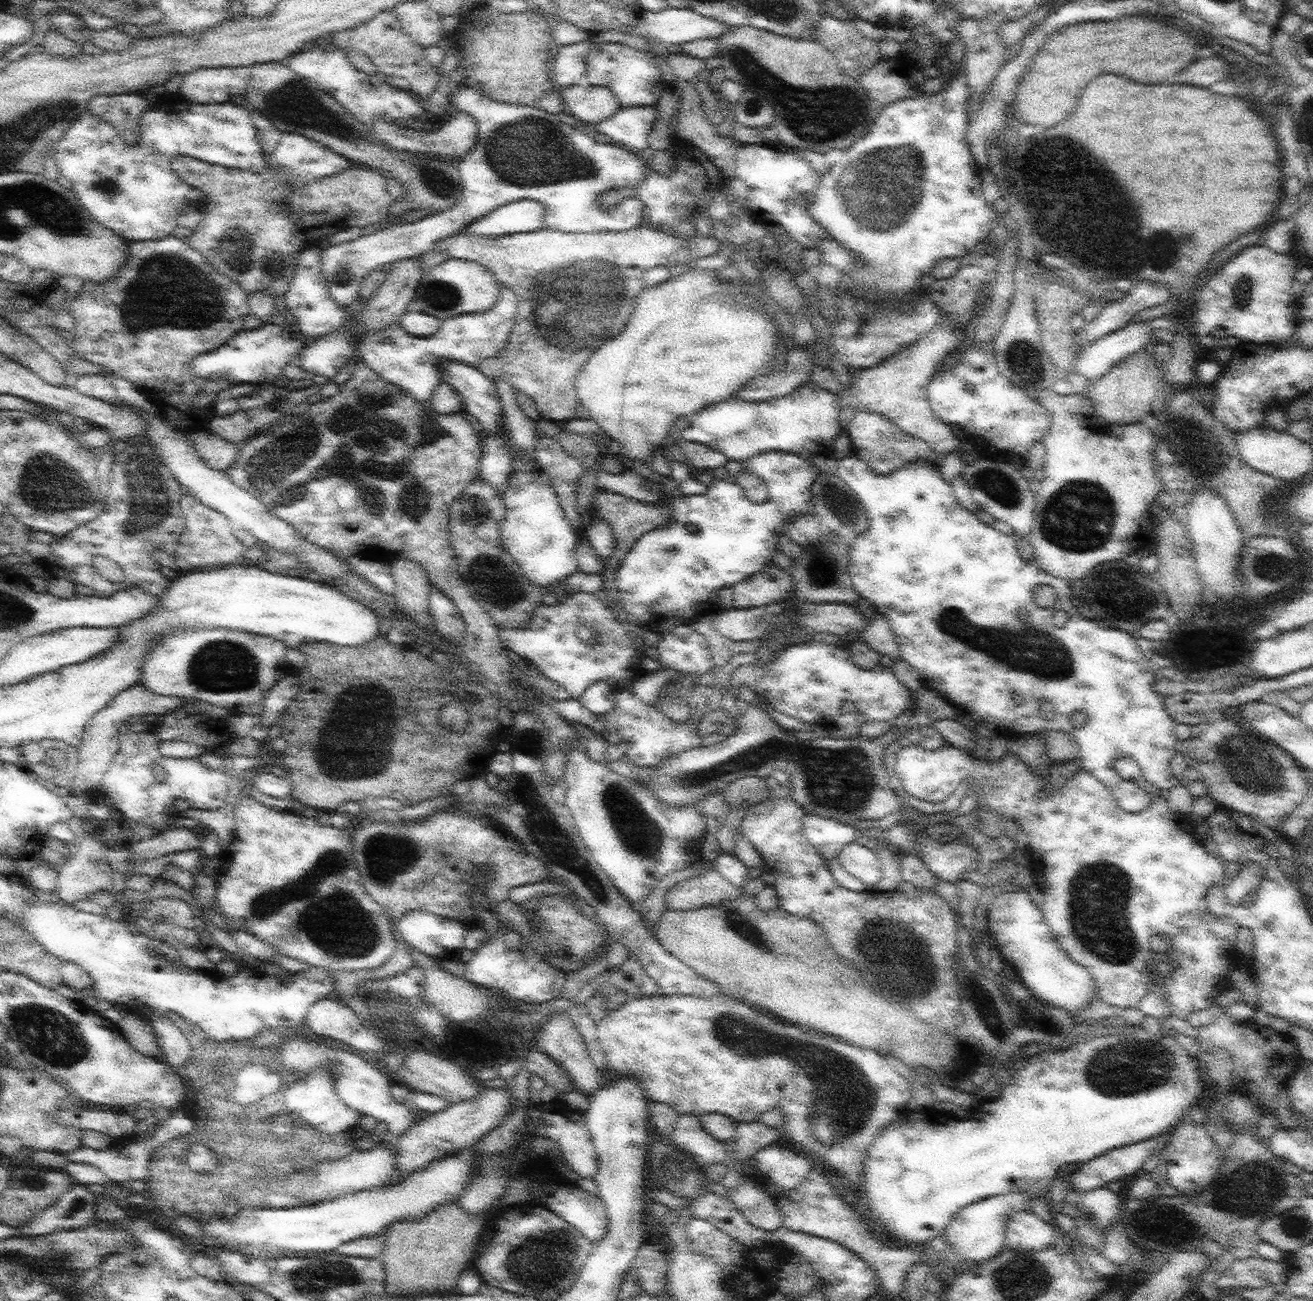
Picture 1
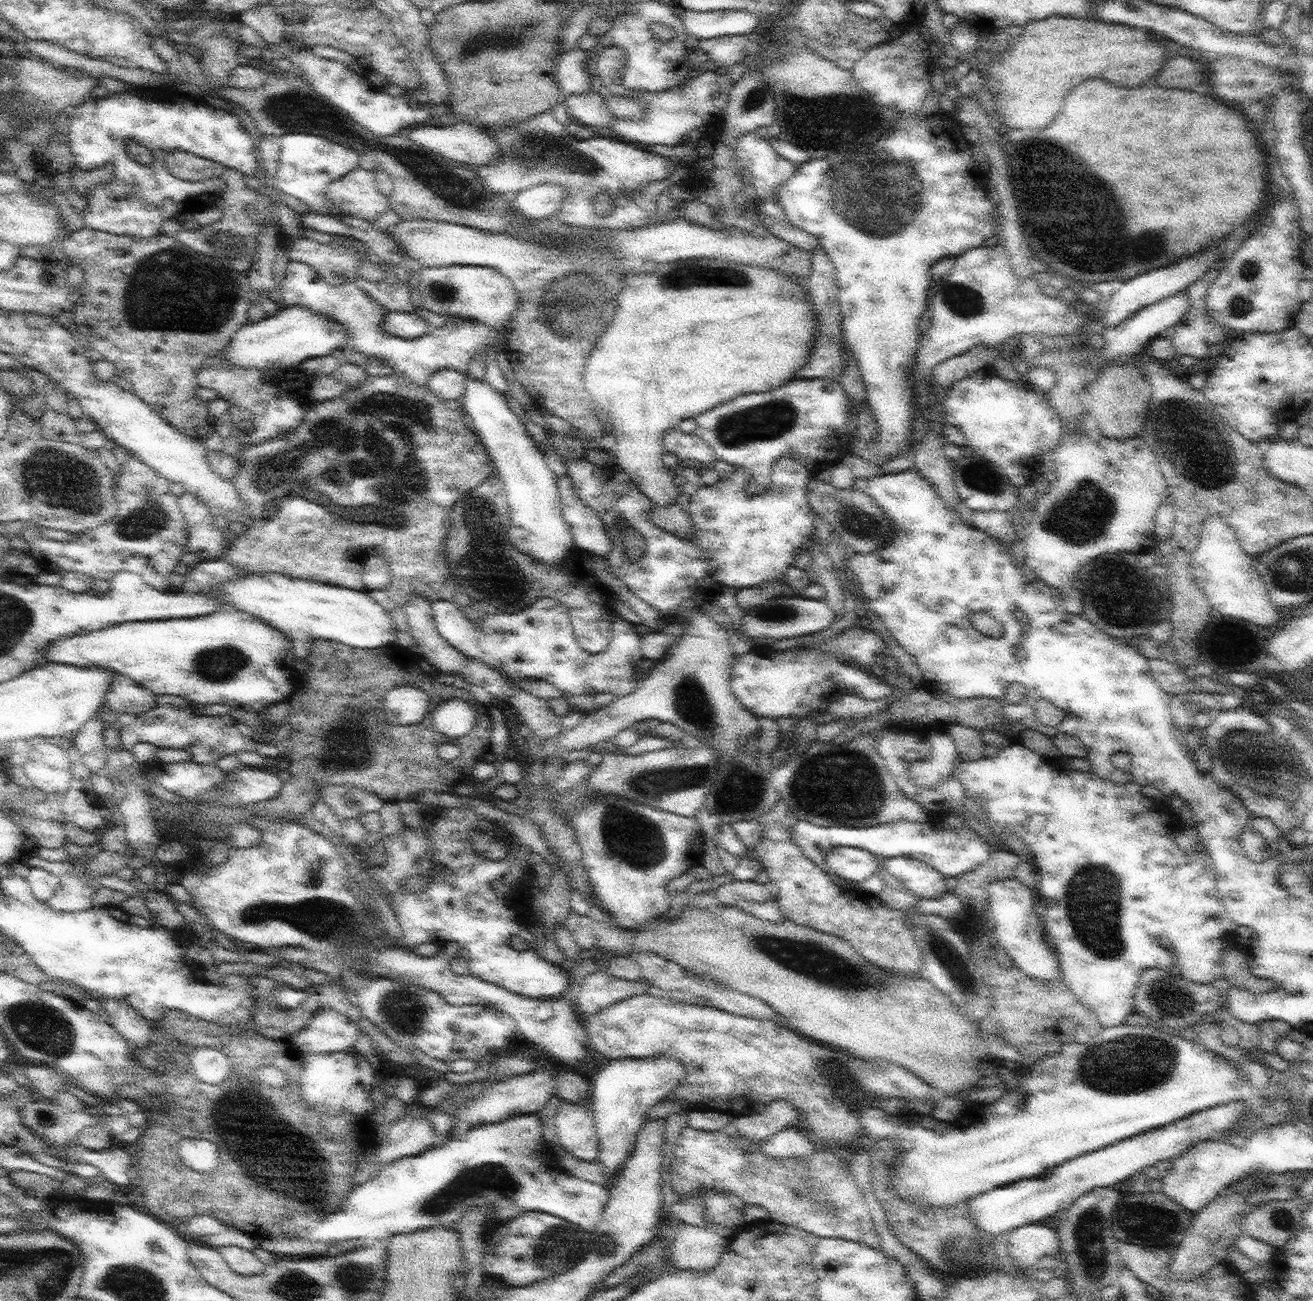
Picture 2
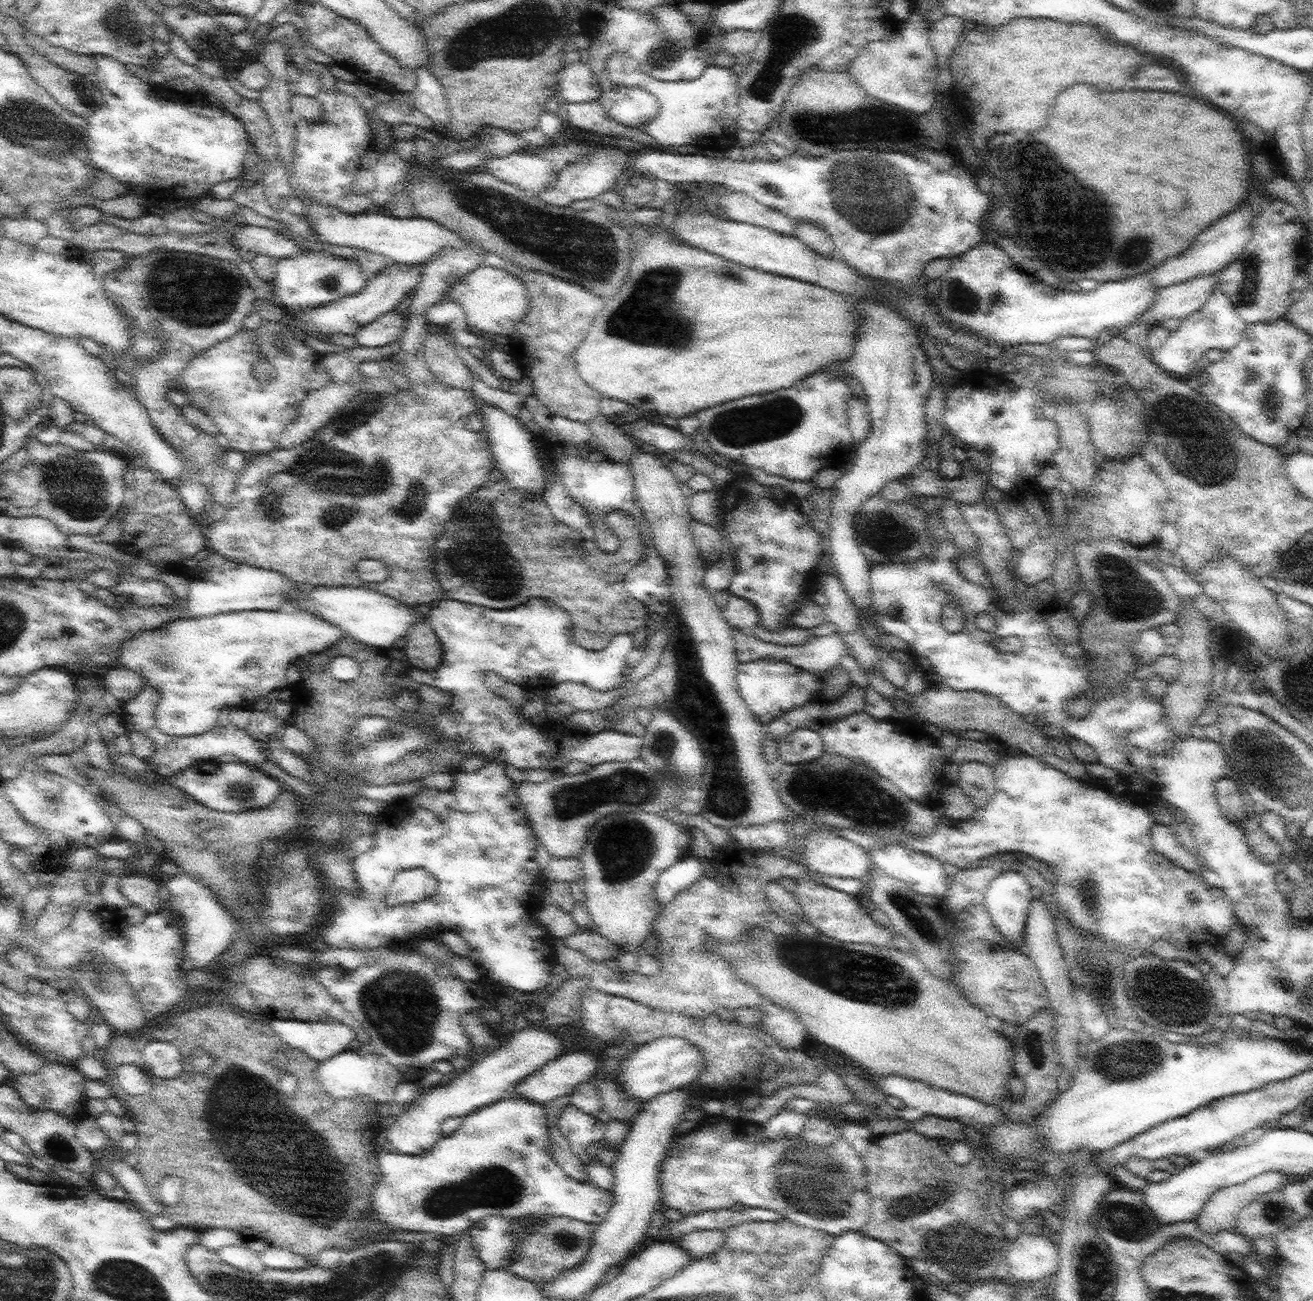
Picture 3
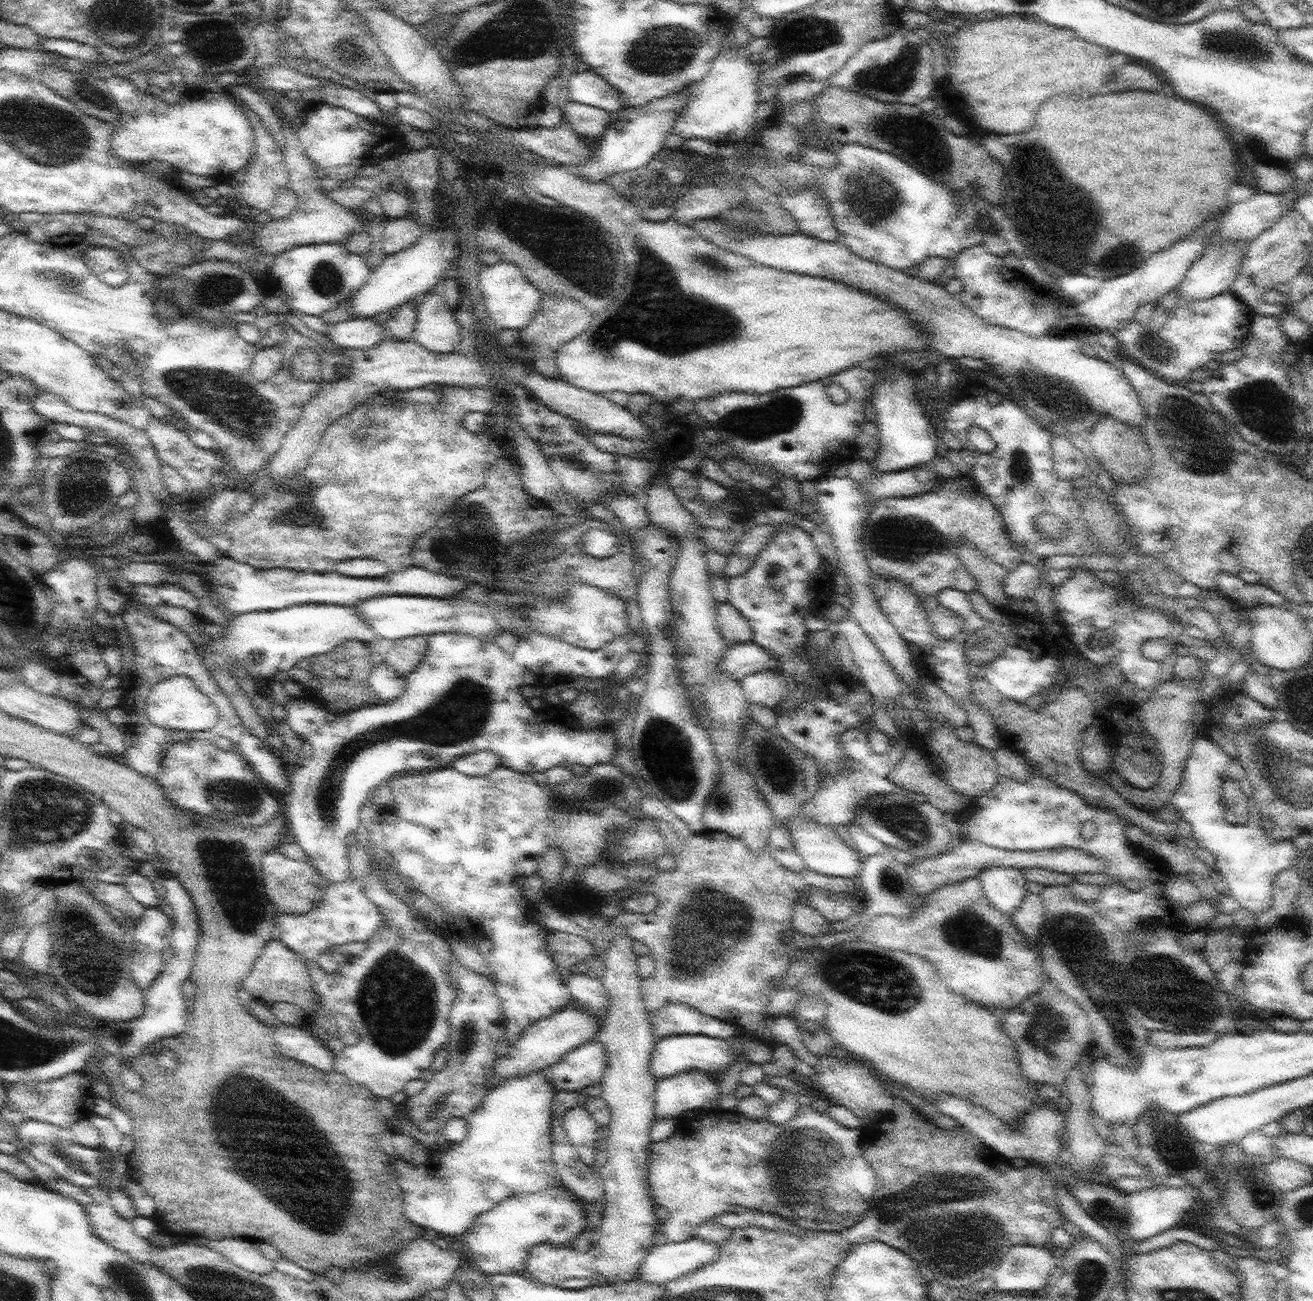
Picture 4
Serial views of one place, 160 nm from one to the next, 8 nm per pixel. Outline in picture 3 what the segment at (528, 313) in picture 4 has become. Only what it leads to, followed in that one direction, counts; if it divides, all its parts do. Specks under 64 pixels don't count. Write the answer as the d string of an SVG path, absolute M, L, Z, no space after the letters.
M484 265L457 280L457 283L443 294L443 299L452 299L464 307L468 328L474 327L505 337L518 330L517 324L528 314L531 301L529 290L519 276Z

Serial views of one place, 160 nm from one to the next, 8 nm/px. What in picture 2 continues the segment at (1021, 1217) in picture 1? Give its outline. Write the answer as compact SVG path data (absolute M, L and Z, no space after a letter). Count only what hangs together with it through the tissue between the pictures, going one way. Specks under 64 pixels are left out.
M1041 1223L1025 1225L1010 1232L1002 1242L1010 1248L1013 1264L1021 1270L1036 1266L1044 1256L1058 1256L1058 1230Z

